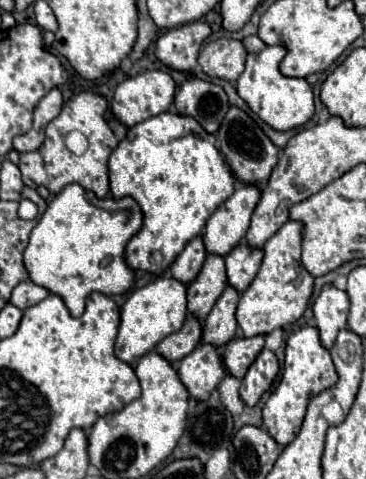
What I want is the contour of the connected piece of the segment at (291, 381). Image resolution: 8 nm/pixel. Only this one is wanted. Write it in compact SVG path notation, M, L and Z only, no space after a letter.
M301 327L299 331L295 331L287 339L279 385L273 389L271 397L263 405L263 425L267 427L269 435L277 441L279 447L285 447L295 439L295 435L301 429L309 401L315 395L331 389L335 381L337 381L337 373L329 351L319 345L319 331L315 327Z

